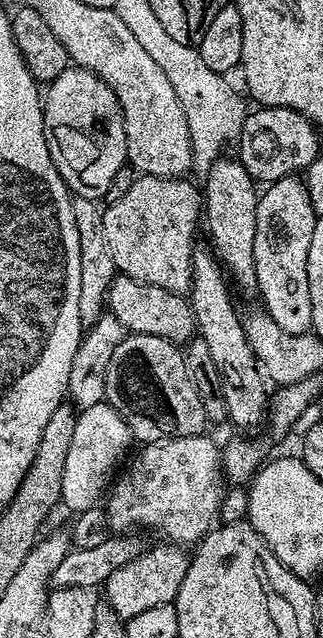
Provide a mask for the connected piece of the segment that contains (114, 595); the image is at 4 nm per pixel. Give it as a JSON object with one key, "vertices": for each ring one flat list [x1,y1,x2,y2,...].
{"vertices":[[161,544,143,549,136,560,128,560,124,568,116,568,112,576,104,583,104,601,113,608,116,616,124,620,138,618,140,612,149,612,152,608,160,608,160,604,174,601,176,592,180,592,180,584,184,584,184,572,188,572,191,555,185,554,178,544]]}

